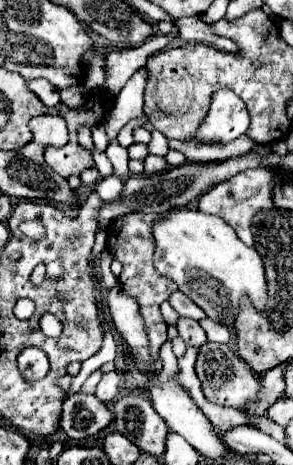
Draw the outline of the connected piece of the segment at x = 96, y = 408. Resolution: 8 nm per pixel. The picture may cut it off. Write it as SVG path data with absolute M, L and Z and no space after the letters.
M77 392L67 396L63 402L61 430L73 440L97 434L99 430L107 428L111 420L111 410L93 394Z

